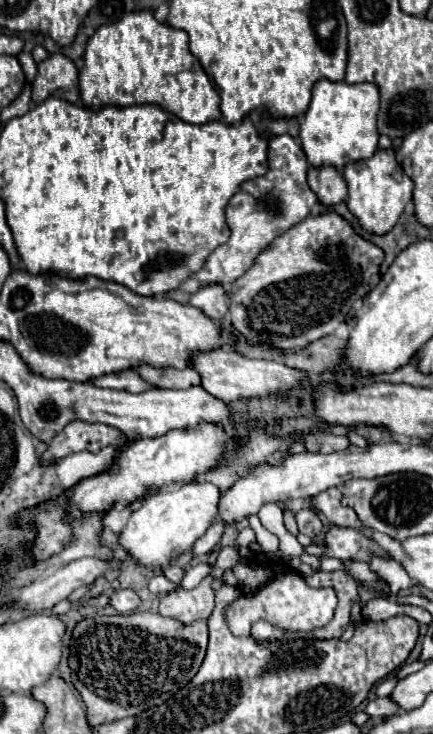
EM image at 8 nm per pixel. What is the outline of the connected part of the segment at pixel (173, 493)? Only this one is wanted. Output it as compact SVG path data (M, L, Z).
M185 483L171 489L161 489L147 497L147 501L129 517L129 523L119 535L119 543L141 565L165 567L169 561L193 547L193 543L207 533L217 517L219 487L211 483Z

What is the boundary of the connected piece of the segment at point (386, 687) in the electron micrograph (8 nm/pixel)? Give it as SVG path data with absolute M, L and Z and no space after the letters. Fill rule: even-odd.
M389 675L387 679L383 679L383 681L377 685L377 695L379 695L379 697L391 695L391 693L393 693L393 689L395 689L395 685L397 685L399 681L401 681L401 679L399 679L397 675Z

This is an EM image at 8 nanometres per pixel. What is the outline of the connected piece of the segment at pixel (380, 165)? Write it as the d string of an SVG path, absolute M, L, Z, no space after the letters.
M377 149L373 157L363 161L351 161L343 169L343 177L349 187L347 207L371 233L387 233L401 217L405 205L411 201L413 181L405 175L403 167L395 159L395 149Z

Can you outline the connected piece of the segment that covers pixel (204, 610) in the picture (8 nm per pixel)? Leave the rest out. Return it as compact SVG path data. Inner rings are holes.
M207 575L191 591L185 591L183 587L179 587L177 591L163 595L161 605L159 605L159 613L165 617L173 617L181 623L209 619L209 615L213 611L213 597L215 597L211 583L213 583L213 577Z

